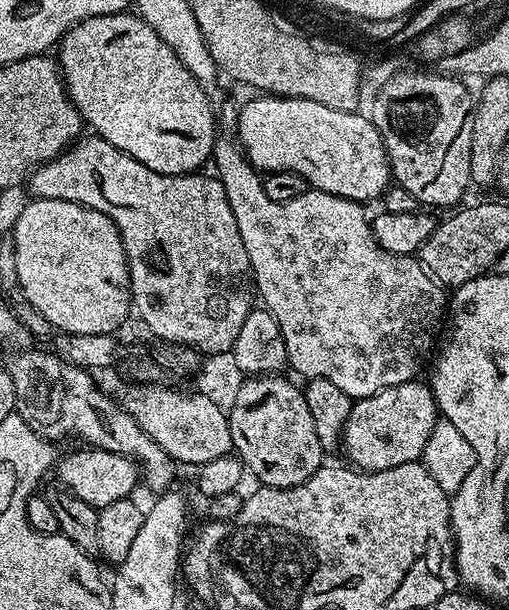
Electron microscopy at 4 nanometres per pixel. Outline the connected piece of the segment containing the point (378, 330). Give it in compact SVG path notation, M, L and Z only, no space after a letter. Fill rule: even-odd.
M223 133L216 134L215 145L211 150L211 159L215 168L214 174L225 185L225 197L229 197L229 205L233 209L233 217L237 217L237 229L241 229L241 241L245 241L245 253L249 253L249 265L251 274L255 276L255 289L258 298L263 299L262 306L277 321L281 329L281 337L285 337L285 349L287 350L287 361L290 370L303 375L304 380L324 379L333 381L337 389L341 389L352 401L364 399L381 389L389 389L389 385L401 385L410 383L416 378L419 366L423 358L432 354L437 342L437 332L445 319L445 294L444 288L436 283L418 258L410 255L398 255L381 249L381 245L371 235L371 219L366 215L360 204L354 203L352 199L330 195L324 191L308 189L301 195L283 202L272 202L270 197L263 191L264 180L257 174L256 168L247 162L247 156L240 144L234 138L231 139Z

